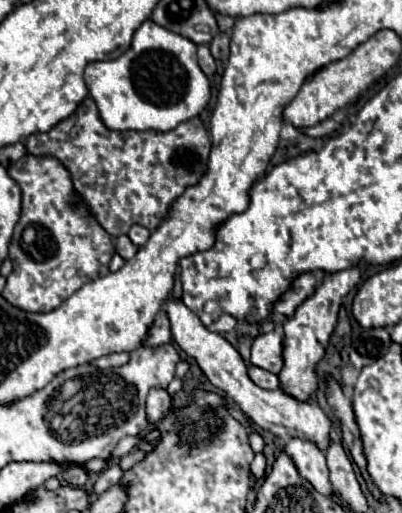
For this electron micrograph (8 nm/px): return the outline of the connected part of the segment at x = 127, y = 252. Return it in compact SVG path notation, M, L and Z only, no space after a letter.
M124 234L124 236L120 236L118 238L118 242L116 242L116 252L124 258L124 260L130 260L130 258L134 258L134 254L138 252L140 248L136 246L136 244L132 244L132 240Z

